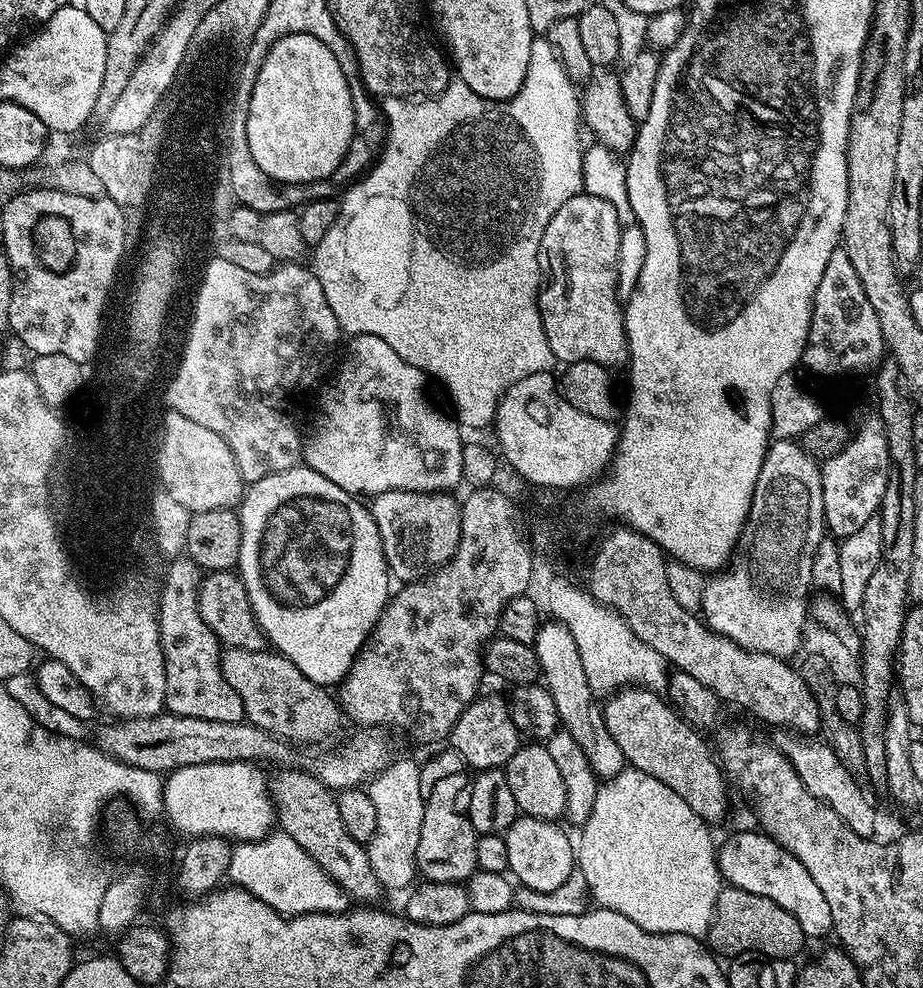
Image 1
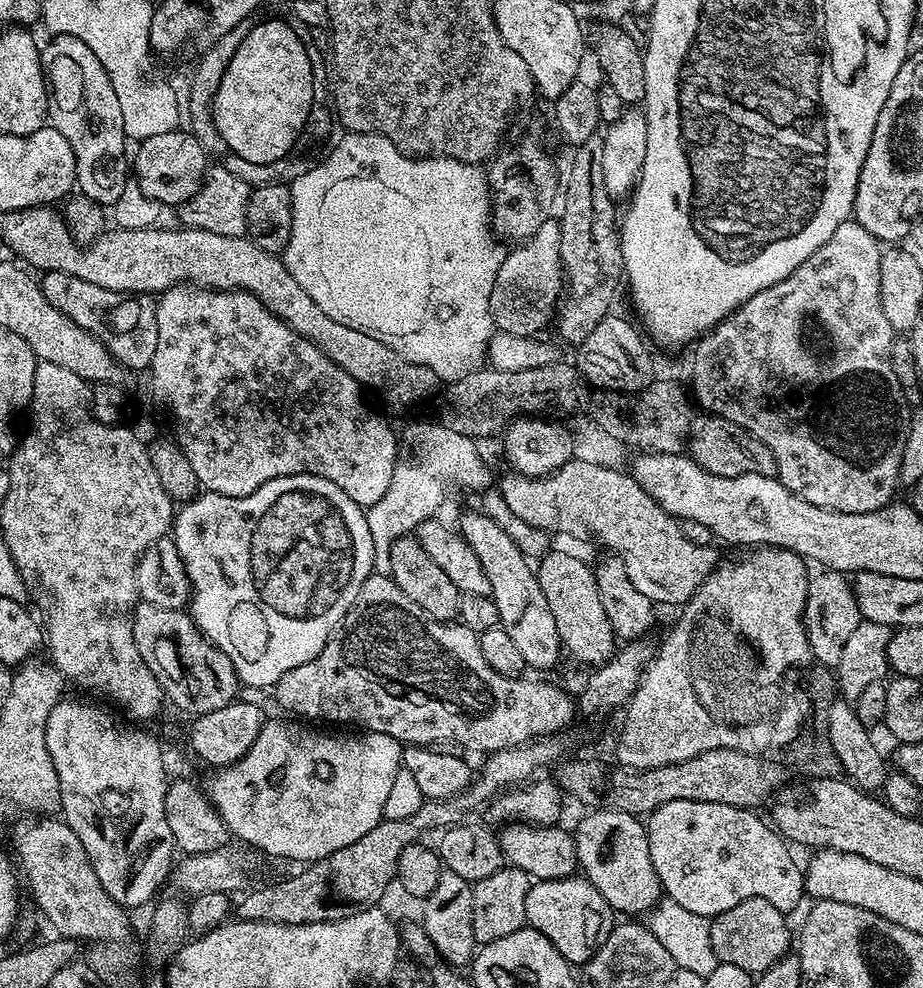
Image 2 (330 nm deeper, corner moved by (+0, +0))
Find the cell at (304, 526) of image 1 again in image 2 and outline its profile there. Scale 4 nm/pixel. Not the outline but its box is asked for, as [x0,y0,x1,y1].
[170,474,374,689]

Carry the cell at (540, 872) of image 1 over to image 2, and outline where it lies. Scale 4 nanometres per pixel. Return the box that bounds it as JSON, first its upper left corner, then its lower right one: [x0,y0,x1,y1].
[525,874,614,966]

